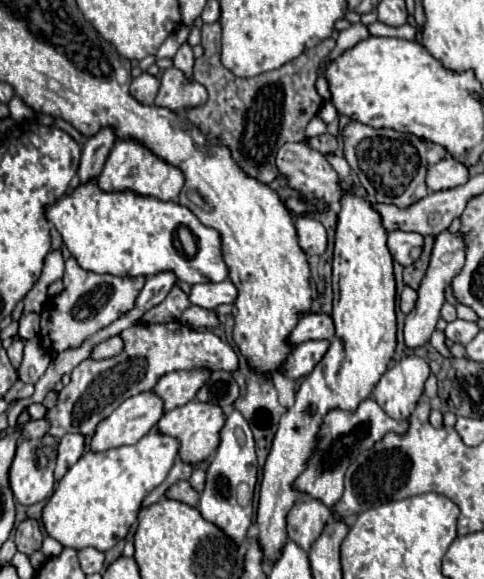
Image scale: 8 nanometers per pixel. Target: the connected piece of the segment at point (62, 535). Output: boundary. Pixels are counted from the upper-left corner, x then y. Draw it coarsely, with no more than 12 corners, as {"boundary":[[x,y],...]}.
{"boundary":[[178,440],[88,450],[42,508],[48,536],[110,550]]}

